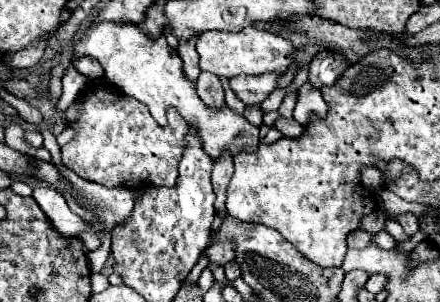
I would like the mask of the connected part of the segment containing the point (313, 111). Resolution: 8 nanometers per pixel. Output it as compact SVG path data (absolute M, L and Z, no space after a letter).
M305 84L297 92L297 104L295 104L293 118L302 126L307 126L311 124L313 116L323 120L327 116L327 104L319 90L313 90Z

